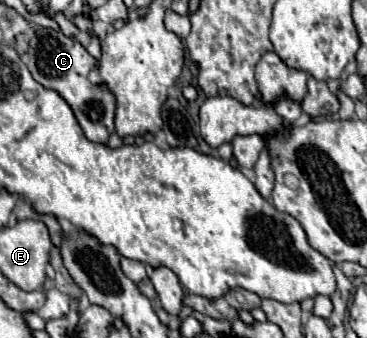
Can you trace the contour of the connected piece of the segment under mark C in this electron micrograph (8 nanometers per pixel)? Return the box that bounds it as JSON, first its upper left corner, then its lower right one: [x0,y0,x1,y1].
[28,28,116,144]

